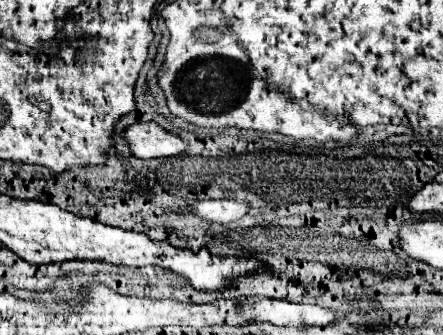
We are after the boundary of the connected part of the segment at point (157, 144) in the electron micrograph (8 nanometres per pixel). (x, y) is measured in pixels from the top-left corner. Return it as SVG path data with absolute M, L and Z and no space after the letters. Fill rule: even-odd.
M138 122L124 130L124 140L132 156L150 160L162 156L176 156L186 148L178 136L162 130L156 122Z

